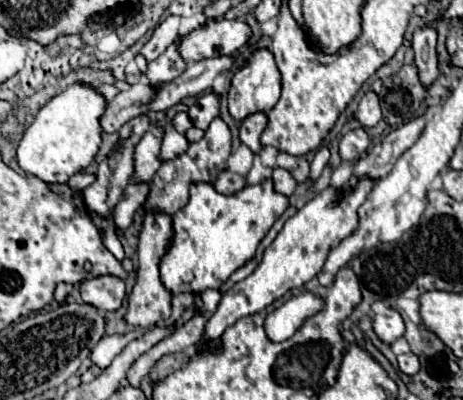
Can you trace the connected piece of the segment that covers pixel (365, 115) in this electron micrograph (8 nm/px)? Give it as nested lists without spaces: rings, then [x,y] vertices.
[[[366,91],[358,103],[358,113],[356,119],[362,123],[362,127],[374,127],[376,123],[380,123],[382,113],[380,113],[380,103],[378,103],[378,95],[374,91]]]

